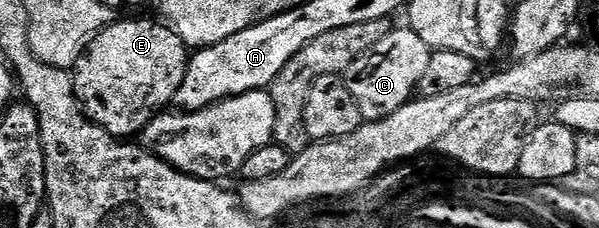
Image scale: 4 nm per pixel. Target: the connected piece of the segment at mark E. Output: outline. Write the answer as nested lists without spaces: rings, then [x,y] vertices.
[[[115,19],[113,24],[92,37],[72,69],[74,93],[80,102],[82,113],[113,136],[134,138],[142,133],[154,121],[155,116],[174,104],[174,95],[178,93],[180,82],[184,82],[186,77],[186,43],[171,28],[167,28],[165,23],[155,20]]]

